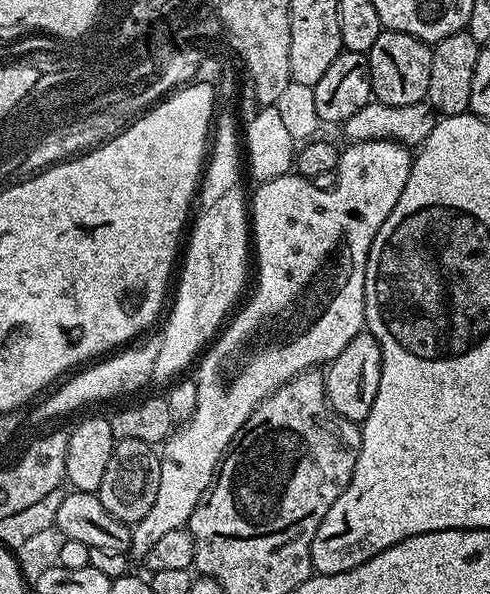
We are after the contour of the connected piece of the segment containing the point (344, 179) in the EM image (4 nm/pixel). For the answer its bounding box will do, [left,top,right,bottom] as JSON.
[130,140,413,558]

